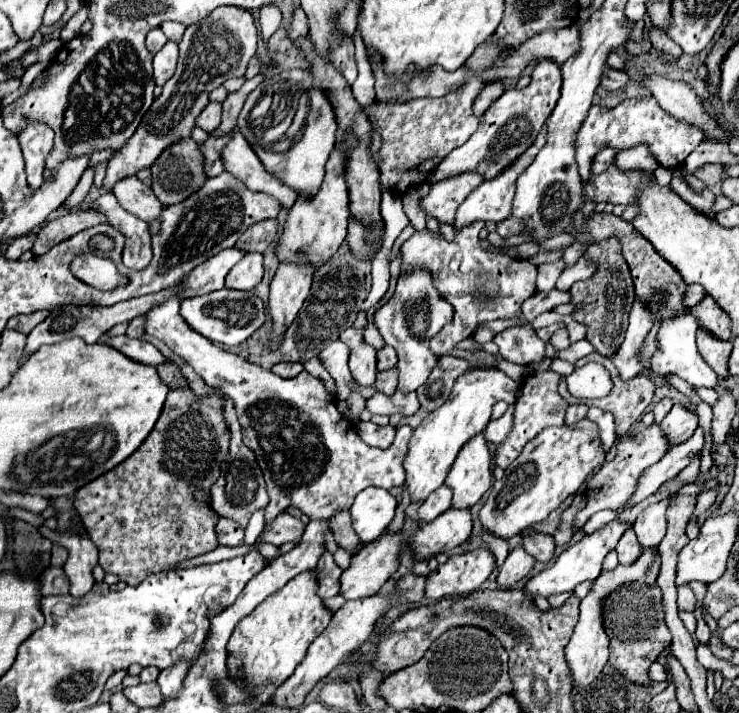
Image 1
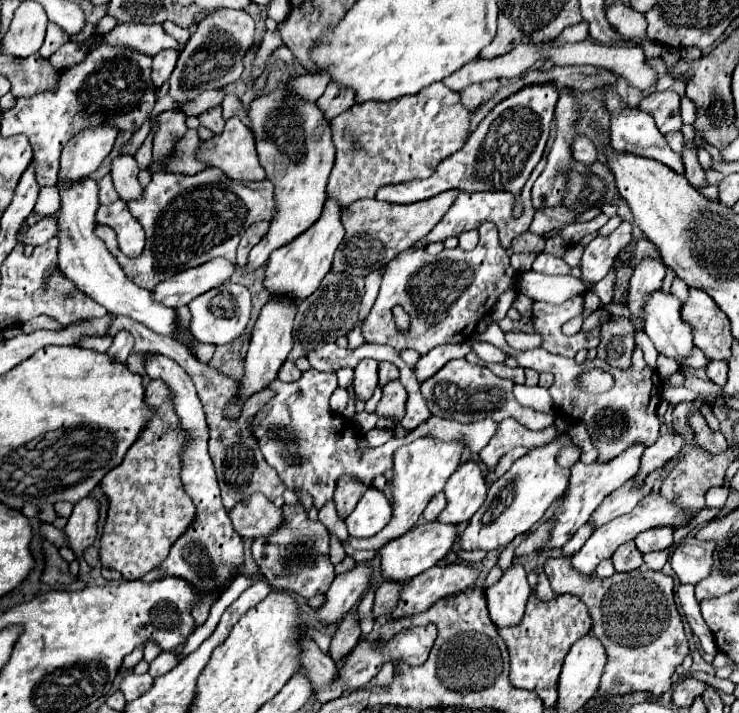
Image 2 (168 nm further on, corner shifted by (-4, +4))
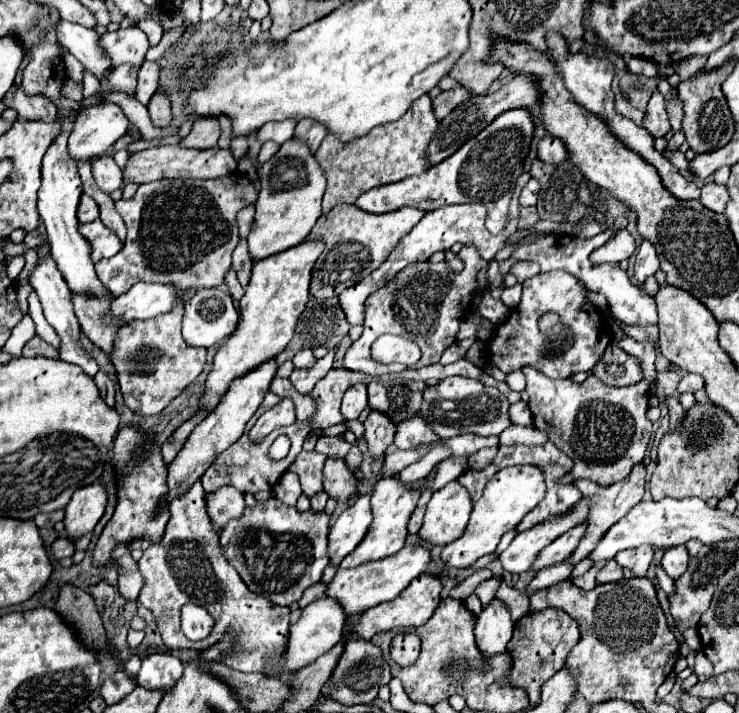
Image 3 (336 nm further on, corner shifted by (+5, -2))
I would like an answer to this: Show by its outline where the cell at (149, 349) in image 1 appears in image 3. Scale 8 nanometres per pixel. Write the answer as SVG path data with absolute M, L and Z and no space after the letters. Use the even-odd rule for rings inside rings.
M201 479L195 481L183 495L171 499L169 511L171 519L167 523L163 539L159 541L159 545L151 545L137 563L145 579L137 601L153 611L163 643L169 649L203 651L211 647L219 637L223 637L227 629L235 629L235 655L225 659L227 667L245 673L265 671L267 675L279 677L283 681L293 679L297 671L279 671L289 641L289 607L273 605L265 597L251 593L249 587L241 581L235 567L225 559L223 547L219 543L219 533L213 529L211 517L207 513ZM185 603L195 603L207 609L215 619L211 633L201 641L191 641L181 631L181 607Z

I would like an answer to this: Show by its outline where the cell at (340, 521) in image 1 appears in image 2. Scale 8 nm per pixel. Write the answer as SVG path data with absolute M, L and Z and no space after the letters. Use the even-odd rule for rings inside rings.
M342 475L336 483L336 491L334 491L334 503L336 503L336 509L338 509L338 515L340 519L346 519L356 503L360 501L360 497L364 495L368 487L364 487L364 483L360 483L356 477L352 475Z

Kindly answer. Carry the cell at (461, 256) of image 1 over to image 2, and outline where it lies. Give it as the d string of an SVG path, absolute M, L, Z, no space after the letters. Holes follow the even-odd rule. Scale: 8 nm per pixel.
M494 223L480 225L480 241L472 251L444 249L440 255L428 255L426 249L412 251L410 247L386 267L378 299L362 323L364 343L390 345L398 353L412 349L420 355L444 343L464 343L474 335L478 321L492 313L498 295L516 283L516 279L518 273L510 267ZM394 307L402 307L410 315L408 331L396 327L392 317Z

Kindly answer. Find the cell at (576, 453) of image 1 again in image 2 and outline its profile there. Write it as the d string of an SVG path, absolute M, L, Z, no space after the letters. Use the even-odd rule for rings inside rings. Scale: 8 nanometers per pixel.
M568 435L558 441L552 441L544 447L532 449L528 455L520 457L490 489L484 505L470 519L468 527L458 535L458 545L464 551L484 549L492 551L506 547L516 535L530 531L546 513L546 509L556 503L568 487L570 469L564 469L556 463L556 453L568 445Z

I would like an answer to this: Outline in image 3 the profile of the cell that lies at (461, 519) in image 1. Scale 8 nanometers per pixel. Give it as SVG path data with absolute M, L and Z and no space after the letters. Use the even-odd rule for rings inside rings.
M411 543L411 545L405 545L399 553L391 555L391 557L383 557L379 561L369 561L355 569L337 569L337 575L329 583L327 595L341 601L345 615L367 611L379 603L395 599L415 577L425 573L429 563L431 563L429 549L425 549L419 543Z

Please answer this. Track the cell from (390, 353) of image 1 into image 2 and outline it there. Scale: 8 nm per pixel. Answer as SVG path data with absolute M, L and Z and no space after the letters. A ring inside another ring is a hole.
M388 361L380 363L378 373L380 373L380 387L384 387L386 383L398 379L398 367L394 367L394 363L388 363Z

